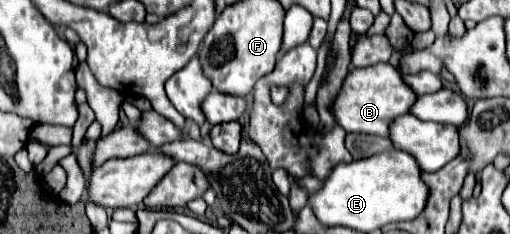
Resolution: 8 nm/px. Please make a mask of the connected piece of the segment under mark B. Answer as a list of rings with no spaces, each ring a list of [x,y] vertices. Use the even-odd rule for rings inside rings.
[[[374,64],[368,68],[350,68],[342,80],[342,88],[334,98],[330,112],[346,132],[388,136],[388,124],[410,110],[416,94],[400,80],[400,72],[392,64]]]

